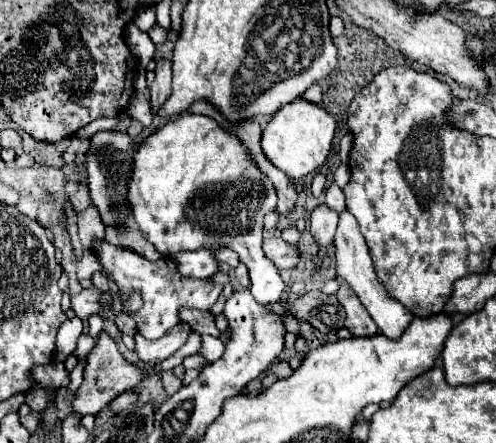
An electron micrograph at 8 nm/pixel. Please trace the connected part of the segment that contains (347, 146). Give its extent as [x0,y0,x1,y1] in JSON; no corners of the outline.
[338,132,354,164]

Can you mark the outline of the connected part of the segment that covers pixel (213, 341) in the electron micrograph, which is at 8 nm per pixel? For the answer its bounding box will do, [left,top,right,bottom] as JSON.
[199,335,225,363]

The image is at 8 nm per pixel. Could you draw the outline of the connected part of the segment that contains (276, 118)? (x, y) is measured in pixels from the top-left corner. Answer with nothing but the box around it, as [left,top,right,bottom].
[262,98,336,180]

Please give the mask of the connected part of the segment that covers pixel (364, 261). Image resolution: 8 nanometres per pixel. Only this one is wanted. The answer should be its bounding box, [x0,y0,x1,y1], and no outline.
[334,210,414,338]

